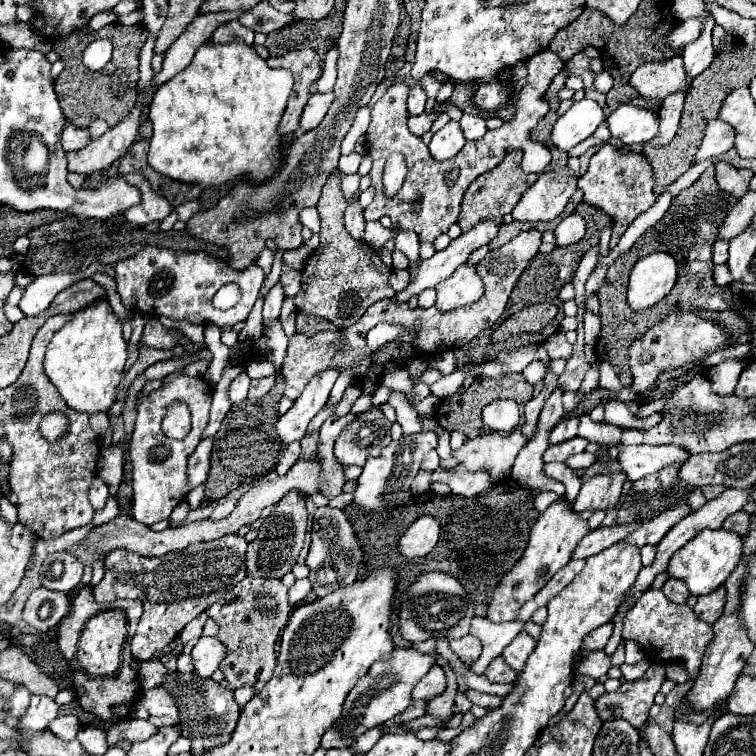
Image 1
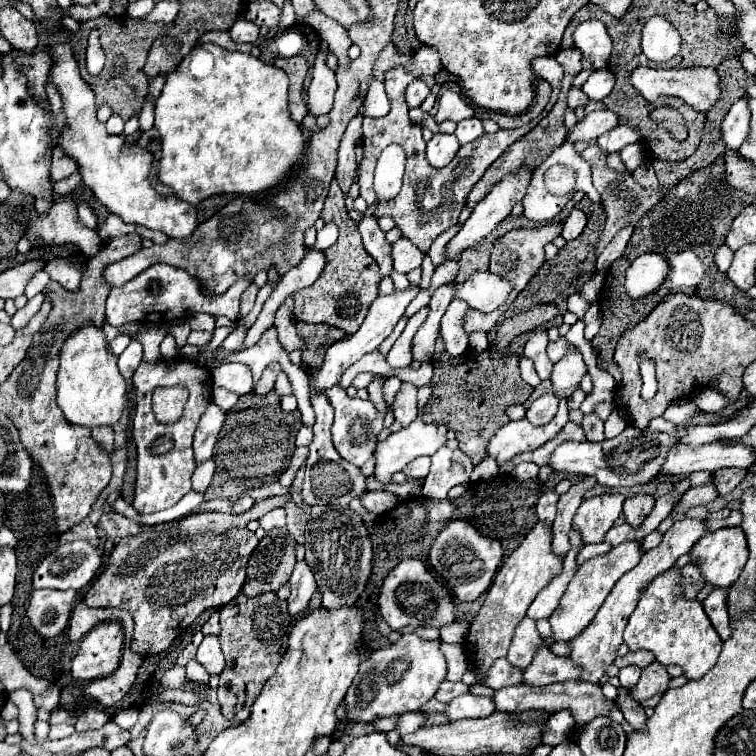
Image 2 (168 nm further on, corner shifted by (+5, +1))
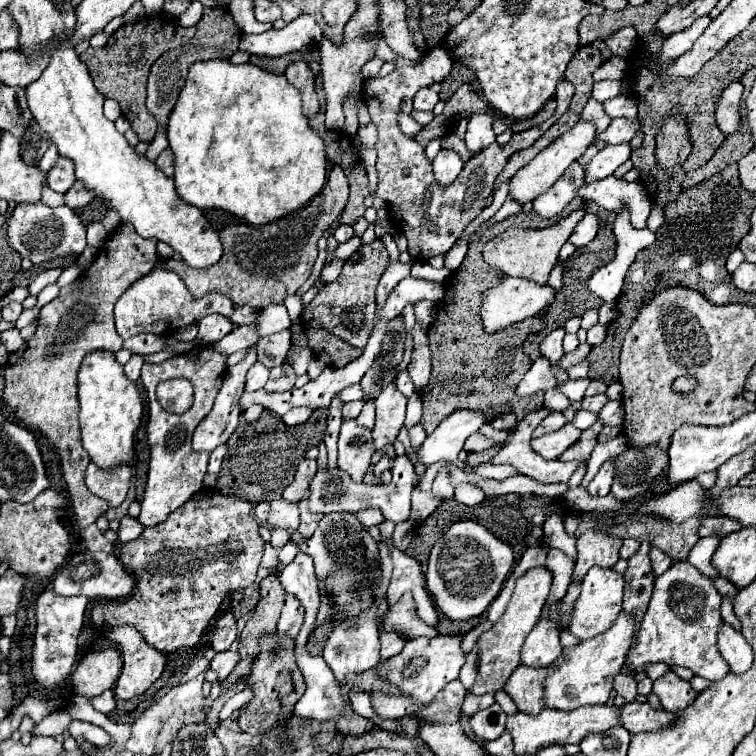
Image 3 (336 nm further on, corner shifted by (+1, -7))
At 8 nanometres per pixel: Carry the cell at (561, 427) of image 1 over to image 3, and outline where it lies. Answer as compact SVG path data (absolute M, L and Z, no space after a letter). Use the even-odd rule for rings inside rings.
M597 394L597 396L591 396L591 398L583 398L583 410L589 410L589 412L599 412L603 408L603 404L609 402L609 396L607 394Z

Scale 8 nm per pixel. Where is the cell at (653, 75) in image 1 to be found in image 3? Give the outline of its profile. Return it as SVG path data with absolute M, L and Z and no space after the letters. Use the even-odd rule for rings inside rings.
M735 82L723 92L723 96L717 104L717 124L719 124L721 132L727 136L737 132L741 126L741 114L739 114L741 94L743 94L743 84Z

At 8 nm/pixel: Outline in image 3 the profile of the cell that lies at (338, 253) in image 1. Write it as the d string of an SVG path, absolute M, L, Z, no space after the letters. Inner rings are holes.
M375 240L373 244L361 244L361 248L345 262L339 278L331 284L327 284L313 302L303 310L301 322L305 328L325 328L327 332L339 336L347 344L355 348L365 348L367 338L373 330L373 318L375 318L375 290L379 284L379 278L383 276L385 268L389 264L389 254L381 240Z

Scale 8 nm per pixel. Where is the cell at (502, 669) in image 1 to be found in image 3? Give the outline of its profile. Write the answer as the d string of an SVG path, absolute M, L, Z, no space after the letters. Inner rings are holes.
M519 666L505 684L505 692L515 700L519 712L525 714L539 714L543 710L543 682L547 670L545 668L531 668Z

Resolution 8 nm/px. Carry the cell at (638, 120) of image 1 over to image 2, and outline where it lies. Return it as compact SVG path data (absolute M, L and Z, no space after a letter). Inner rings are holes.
M617 124L615 128L611 128L603 136L599 136L597 144L603 152L611 154L611 152L619 152L619 148L623 148L625 144L633 144L633 142L639 142L639 140L641 140L639 128L629 126L629 124Z

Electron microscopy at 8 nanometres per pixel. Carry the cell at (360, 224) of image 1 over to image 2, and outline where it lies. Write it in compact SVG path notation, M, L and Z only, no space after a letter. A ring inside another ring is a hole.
M365 216L361 222L357 222L357 226L359 226L359 234L363 238L365 250L379 264L381 276L389 276L389 272L393 270L393 262L391 262L391 256L389 256L391 244L385 242L385 232L379 228L379 224L373 216Z

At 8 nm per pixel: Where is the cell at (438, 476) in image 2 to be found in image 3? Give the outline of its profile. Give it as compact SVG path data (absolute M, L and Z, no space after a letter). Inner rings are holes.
M441 470L433 482L433 492L441 494L445 500L453 498L453 486L451 486L451 480L449 480L449 472L447 470Z

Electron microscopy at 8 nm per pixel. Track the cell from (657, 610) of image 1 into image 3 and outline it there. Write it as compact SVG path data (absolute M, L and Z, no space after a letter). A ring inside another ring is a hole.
M675 562L665 574L657 576L653 582L653 596L649 602L649 608L645 612L641 634L635 646L635 652L631 652L631 668L639 668L645 662L665 662L667 666L685 666L695 672L695 676L707 678L711 682L717 682L729 674L729 664L723 660L717 648L717 634L719 626L723 624L721 618L721 596L717 588L713 586L711 578L703 576L695 566L689 562Z

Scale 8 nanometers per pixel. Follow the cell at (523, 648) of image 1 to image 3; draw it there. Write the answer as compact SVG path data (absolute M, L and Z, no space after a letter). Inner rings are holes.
M551 620L537 622L523 644L521 662L531 668L547 668L547 664L555 662L557 656L563 652L559 634L561 628L557 628L555 622Z

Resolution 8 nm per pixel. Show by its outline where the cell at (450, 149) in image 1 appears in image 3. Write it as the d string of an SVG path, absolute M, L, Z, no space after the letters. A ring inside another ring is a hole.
M441 150L433 160L433 174L439 184L453 184L459 172L463 170L463 160L453 150Z

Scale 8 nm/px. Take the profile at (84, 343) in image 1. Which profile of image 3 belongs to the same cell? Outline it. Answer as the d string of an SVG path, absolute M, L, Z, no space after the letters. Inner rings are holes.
M91 352L85 356L79 370L79 402L83 448L89 452L91 460L103 470L131 464L135 456L133 438L141 424L143 402L135 382L129 382L123 366L111 352Z

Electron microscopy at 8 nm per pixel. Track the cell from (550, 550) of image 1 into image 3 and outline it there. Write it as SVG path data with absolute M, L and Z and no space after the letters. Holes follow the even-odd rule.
M533 568L527 574L523 574L517 584L515 584L515 592L509 600L509 606L505 610L505 614L493 624L491 630L487 630L485 634L481 634L479 640L479 672L477 672L477 680L475 684L467 690L473 696L483 696L489 692L499 692L503 690L503 684L507 682L507 678L511 676L511 672L521 664L519 652L521 646L527 638L527 634L533 630L533 626L539 620L541 608L549 596L549 588L551 588L551 572L547 572L547 568Z

